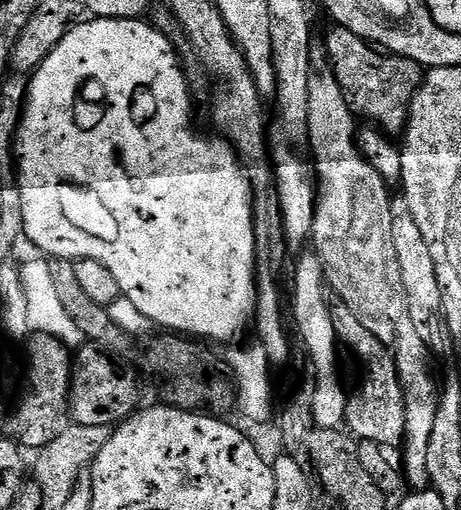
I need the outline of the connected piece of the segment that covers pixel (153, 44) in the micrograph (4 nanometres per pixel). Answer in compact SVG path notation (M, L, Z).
M88 18L83 22L77 23L68 29L68 33L62 38L62 42L58 42L58 46L54 46L54 50L47 58L42 61L31 73L28 82L28 98L24 101L24 110L20 117L20 128L16 131L16 158L18 161L18 183L20 193L22 194L22 218L24 219L24 236L34 247L37 253L43 254L48 258L57 260L93 260L94 262L102 262L102 266L106 266L106 270L110 270L110 274L114 274L115 280L120 287L121 297L129 299L130 302L143 314L143 316L156 324L157 329L171 330L176 334L183 334L188 338L199 338L201 341L208 340L232 340L244 327L249 327L250 321L253 319L256 310L256 252L255 252L255 222L253 220L252 186L249 184L248 174L244 165L241 164L239 157L231 144L224 138L215 138L216 140L207 140L204 136L199 136L192 129L192 96L188 93L188 80L184 77L184 72L180 69L180 60L176 57L176 48L159 32L156 28L144 24L143 19L139 20L101 20L99 18Z

